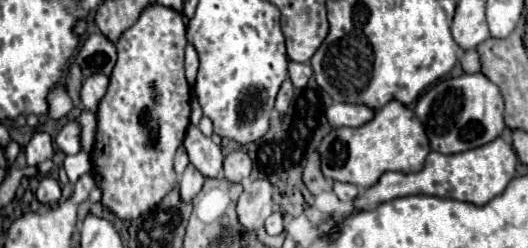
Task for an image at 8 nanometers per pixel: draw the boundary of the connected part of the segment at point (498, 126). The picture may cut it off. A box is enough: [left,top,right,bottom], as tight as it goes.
[414,73,504,155]

